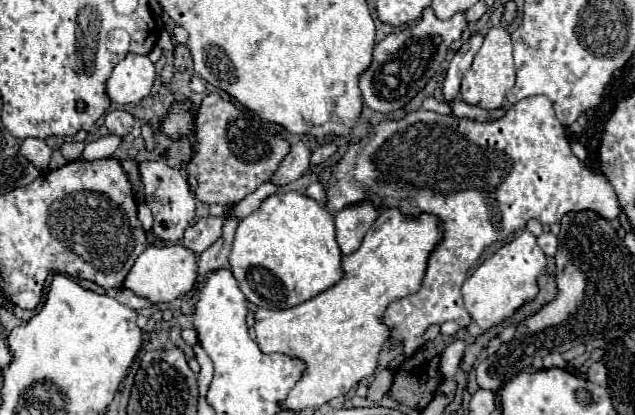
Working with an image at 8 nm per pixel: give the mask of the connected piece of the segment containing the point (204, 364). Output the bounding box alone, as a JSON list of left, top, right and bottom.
[193,344,213,396]

